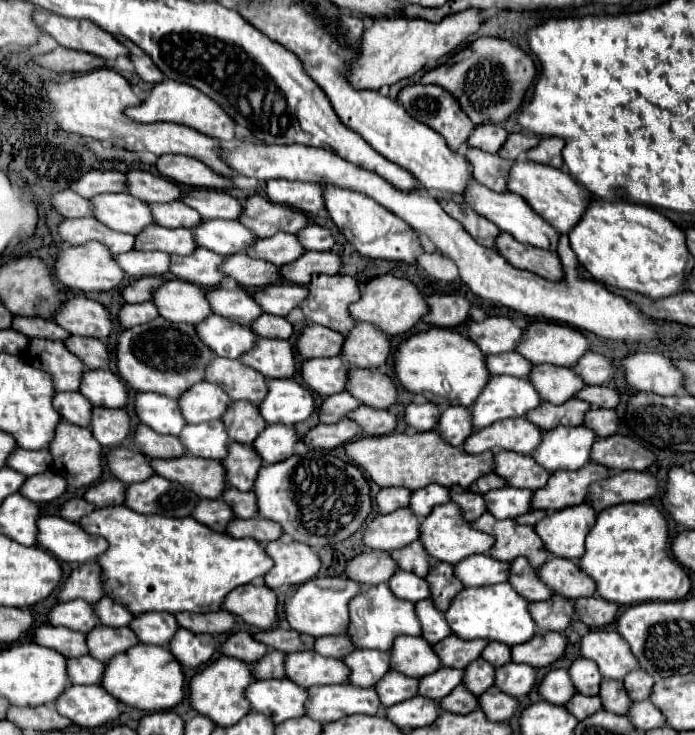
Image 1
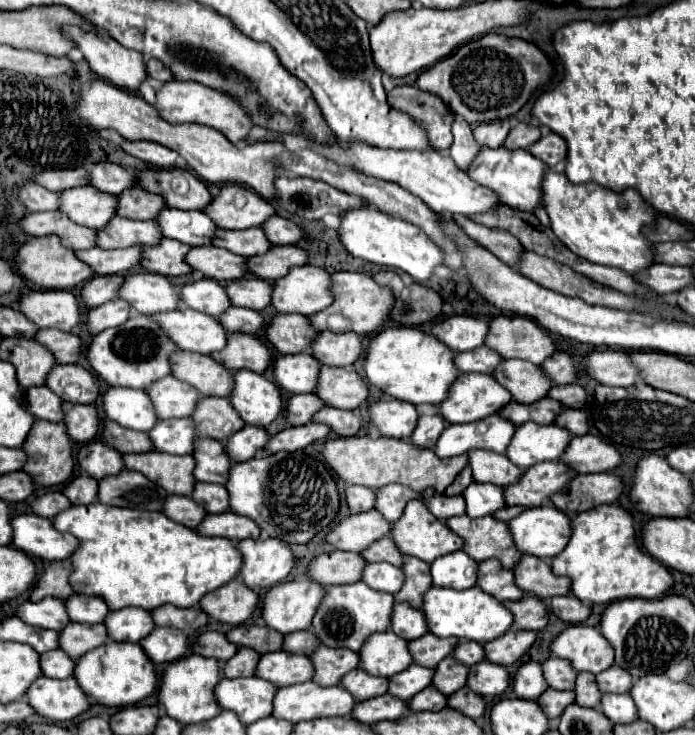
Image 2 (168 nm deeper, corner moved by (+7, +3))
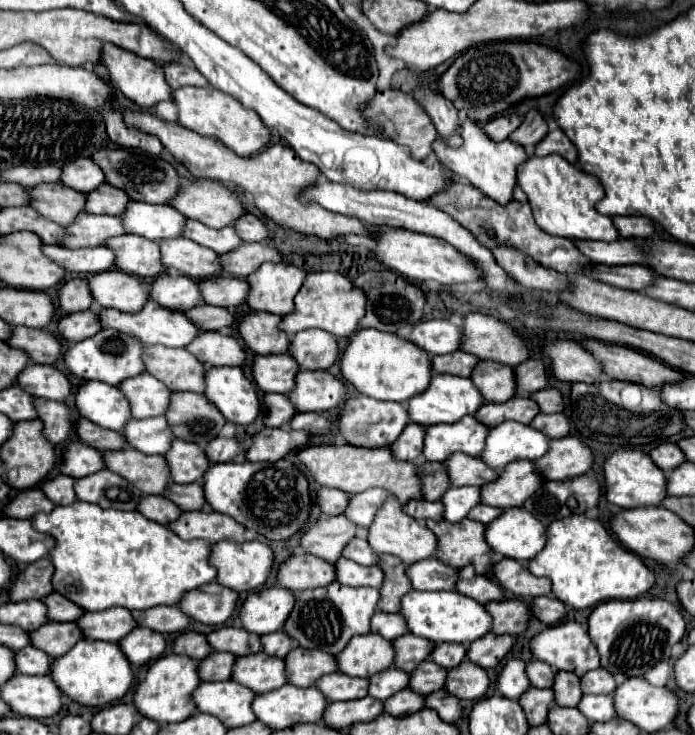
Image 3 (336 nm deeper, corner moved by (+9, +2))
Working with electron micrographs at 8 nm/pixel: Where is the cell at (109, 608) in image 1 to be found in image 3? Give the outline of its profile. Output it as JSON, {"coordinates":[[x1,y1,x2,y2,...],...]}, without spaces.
{"coordinates":[[53,591,47,595,47,615,49,621,75,621,83,615,83,609]]}

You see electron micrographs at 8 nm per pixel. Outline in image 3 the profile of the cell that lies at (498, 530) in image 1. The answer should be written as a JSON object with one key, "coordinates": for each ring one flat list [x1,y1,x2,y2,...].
{"coordinates":[[427,519,425,527,435,533,435,557,439,557,443,563,449,563,453,569,473,565,479,575,485,575,491,569,491,549,483,537,483,523,471,519,463,519,459,523]]}

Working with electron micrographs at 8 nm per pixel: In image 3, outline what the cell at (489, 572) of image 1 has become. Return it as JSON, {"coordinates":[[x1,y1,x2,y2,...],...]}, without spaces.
{"coordinates":[[437,557,417,561,407,567,409,583,417,591,451,591,455,589,457,569,441,563]]}

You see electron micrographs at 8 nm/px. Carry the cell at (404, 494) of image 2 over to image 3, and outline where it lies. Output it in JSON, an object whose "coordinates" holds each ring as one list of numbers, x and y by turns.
{"coordinates":[[369,489,357,495,351,495,349,499,349,507,345,509,345,517,361,527,369,527,369,523,373,521,375,511,381,507,381,503,389,497,387,491,383,489]]}

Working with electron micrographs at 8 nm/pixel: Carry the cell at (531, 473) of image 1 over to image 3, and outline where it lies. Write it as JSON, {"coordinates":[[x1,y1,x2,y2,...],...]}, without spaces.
{"coordinates":[[453,453,449,459,445,459,447,475,451,485,461,487,461,485,475,485,483,487,485,483,491,483,497,479,497,471,481,463,479,457,469,457,463,453]]}

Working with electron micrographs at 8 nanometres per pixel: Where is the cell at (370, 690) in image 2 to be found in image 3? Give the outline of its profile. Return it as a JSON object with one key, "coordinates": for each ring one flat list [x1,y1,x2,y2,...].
{"coordinates":[[333,673,321,677,315,687,325,695,329,701,349,701,349,699,361,699,367,695,369,681,367,679,355,679,345,673]]}

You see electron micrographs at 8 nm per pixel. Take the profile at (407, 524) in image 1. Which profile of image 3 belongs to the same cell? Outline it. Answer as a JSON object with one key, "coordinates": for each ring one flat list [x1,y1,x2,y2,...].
{"coordinates":[[345,515,321,517,309,531,301,537,301,547,305,553,317,555,329,563,341,557,343,547,359,533,359,527,351,523]]}

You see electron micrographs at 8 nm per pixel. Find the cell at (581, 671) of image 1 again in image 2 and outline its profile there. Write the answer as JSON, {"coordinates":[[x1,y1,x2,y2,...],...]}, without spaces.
{"coordinates":[[549,658,543,664,545,680,555,690,573,690,575,688,575,674,577,670,571,670,571,662,561,658]]}

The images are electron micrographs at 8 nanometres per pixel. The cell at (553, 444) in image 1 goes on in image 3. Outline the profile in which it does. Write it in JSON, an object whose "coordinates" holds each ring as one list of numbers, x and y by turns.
{"coordinates":[[505,421,489,429,481,461,495,471,501,471,507,463,527,459,535,461,549,449,549,437,517,421]]}

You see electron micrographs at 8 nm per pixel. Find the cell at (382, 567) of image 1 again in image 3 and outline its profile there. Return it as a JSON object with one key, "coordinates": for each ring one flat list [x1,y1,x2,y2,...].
{"coordinates":[[307,553,285,559,277,571,277,583,293,593,325,587,331,581,335,581,333,565]]}

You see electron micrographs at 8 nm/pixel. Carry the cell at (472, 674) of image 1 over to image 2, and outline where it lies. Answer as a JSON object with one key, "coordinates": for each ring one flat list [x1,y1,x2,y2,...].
{"coordinates":[[449,656,435,668,433,684,443,694,451,696,453,692,461,690,467,684,467,672,469,666,463,666,463,662,459,662,455,656]]}

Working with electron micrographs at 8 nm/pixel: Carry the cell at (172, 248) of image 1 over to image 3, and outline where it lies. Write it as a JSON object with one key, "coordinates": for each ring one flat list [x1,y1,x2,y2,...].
{"coordinates":[[77,215,77,223,71,223,65,227,65,243,61,247,65,249,77,249,77,247,97,247,109,237,123,235,123,223,119,217,111,215]]}

